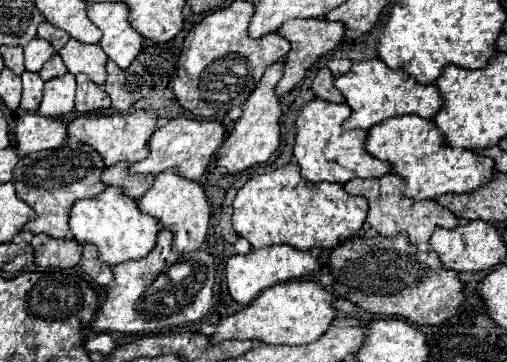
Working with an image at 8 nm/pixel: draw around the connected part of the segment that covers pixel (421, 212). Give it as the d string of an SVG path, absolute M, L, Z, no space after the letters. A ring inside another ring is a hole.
M386 174L382 178L372 178L372 180L350 180L344 184L344 190L352 196L364 196L368 200L368 224L376 228L382 236L398 236L406 234L408 240L416 246L428 244L432 232L436 228L456 228L458 218L452 216L446 208L440 208L434 200L404 200L400 196L400 178Z

